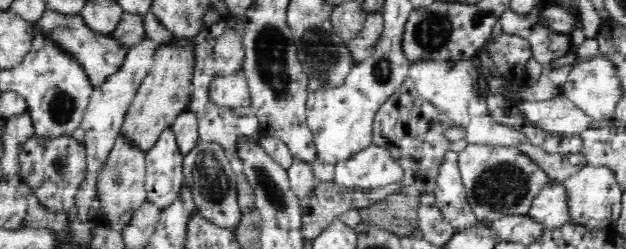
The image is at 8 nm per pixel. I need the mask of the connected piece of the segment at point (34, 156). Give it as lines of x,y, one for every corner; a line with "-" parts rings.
33,136
17,150
17,164
20,181
30,190
39,207
52,214
71,213
78,191
88,177
89,163
86,161
84,144
74,137
42,140

